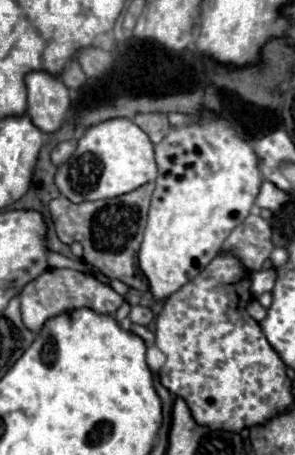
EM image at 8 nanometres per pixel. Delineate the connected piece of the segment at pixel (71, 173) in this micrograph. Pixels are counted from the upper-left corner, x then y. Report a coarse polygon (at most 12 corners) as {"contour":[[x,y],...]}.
{"contour":[[124,117],[86,129],[54,177],[72,203],[156,181],[152,141]]}

